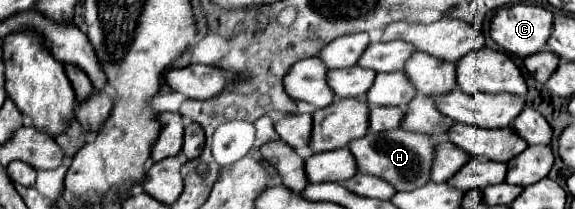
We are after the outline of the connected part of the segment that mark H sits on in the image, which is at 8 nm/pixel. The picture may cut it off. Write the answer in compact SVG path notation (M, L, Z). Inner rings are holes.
M395 128L389 132L369 132L367 136L357 138L349 144L349 150L357 160L359 172L375 174L387 180L389 184L393 184L399 192L415 190L429 182L435 148L437 148L435 136L427 136L421 132L409 132L403 128Z

